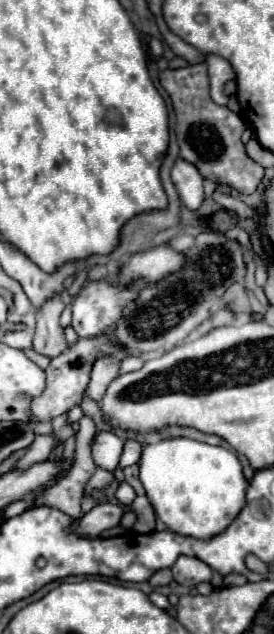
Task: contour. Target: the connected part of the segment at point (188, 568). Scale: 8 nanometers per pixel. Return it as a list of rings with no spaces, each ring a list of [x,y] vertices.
[[[180,556],[172,566],[174,580],[184,586],[196,586],[212,578],[212,568],[194,556]]]

